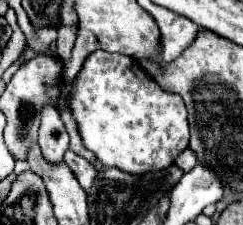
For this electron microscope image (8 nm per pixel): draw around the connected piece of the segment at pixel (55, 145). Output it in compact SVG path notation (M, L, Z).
M47 104L41 108L41 128L39 128L39 146L43 156L49 162L61 162L65 150L69 148L69 136L65 124L55 106Z

